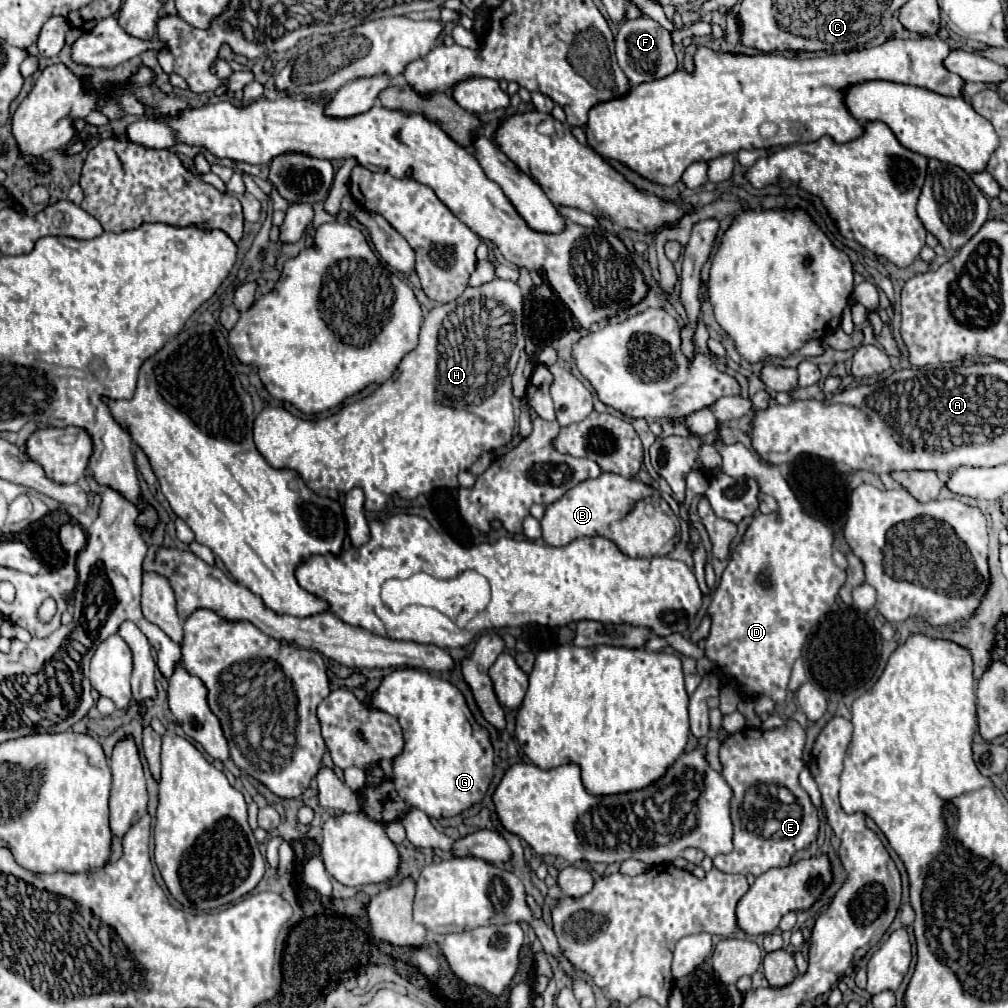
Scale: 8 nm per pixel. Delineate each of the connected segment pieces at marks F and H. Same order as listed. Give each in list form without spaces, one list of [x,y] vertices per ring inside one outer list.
[[[648,16],[624,20],[618,26],[614,52],[616,52],[616,60],[618,60],[620,68],[624,70],[624,74],[628,76],[628,80],[634,86],[642,84],[642,82],[650,82],[650,80],[660,80],[676,70],[676,54],[672,48],[670,34],[656,20],[652,20]]]
[[[494,278],[492,282],[488,282],[484,286],[466,288],[462,292],[462,296],[456,298],[454,302],[448,302],[448,304],[442,304],[442,306],[436,306],[436,308],[430,310],[430,314],[424,318],[418,346],[412,352],[408,352],[402,358],[402,362],[396,368],[396,372],[384,384],[380,384],[372,394],[368,394],[366,398],[362,398],[362,400],[358,400],[354,404],[348,404],[340,412],[336,412],[336,414],[332,414],[328,418],[316,420],[316,422],[296,418],[296,416],[292,416],[288,410],[284,410],[280,406],[276,406],[276,408],[272,408],[272,406],[270,408],[264,408],[256,416],[254,426],[252,426],[254,444],[256,444],[258,452],[276,470],[284,470],[284,468],[296,470],[300,474],[300,478],[304,480],[304,484],[308,484],[308,488],[312,488],[312,492],[316,492],[318,496],[328,496],[332,500],[338,500],[338,494],[344,494],[344,492],[348,492],[352,488],[362,488],[362,492],[366,496],[364,508],[370,510],[370,512],[384,510],[386,504],[388,504],[388,500],[394,494],[398,494],[404,500],[414,500],[418,494],[432,492],[432,488],[458,488],[456,476],[458,476],[460,470],[468,470],[472,466],[472,462],[482,452],[492,452],[492,450],[508,444],[510,438],[512,438],[512,430],[514,430],[514,406],[512,406],[512,384],[510,384],[510,376],[512,376],[512,372],[516,368],[516,362],[518,362],[520,352],[526,346],[524,330],[522,330],[522,302],[524,302],[522,290],[516,286],[516,282],[510,282],[510,280]]]

